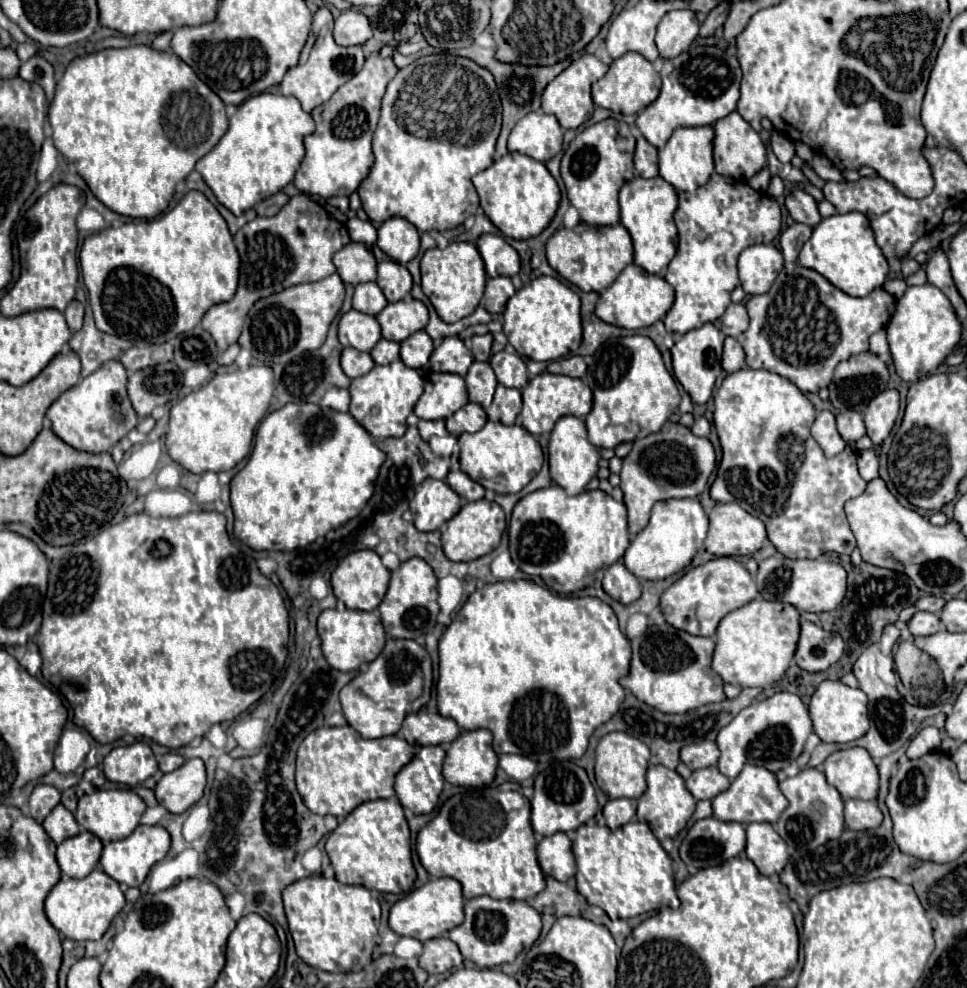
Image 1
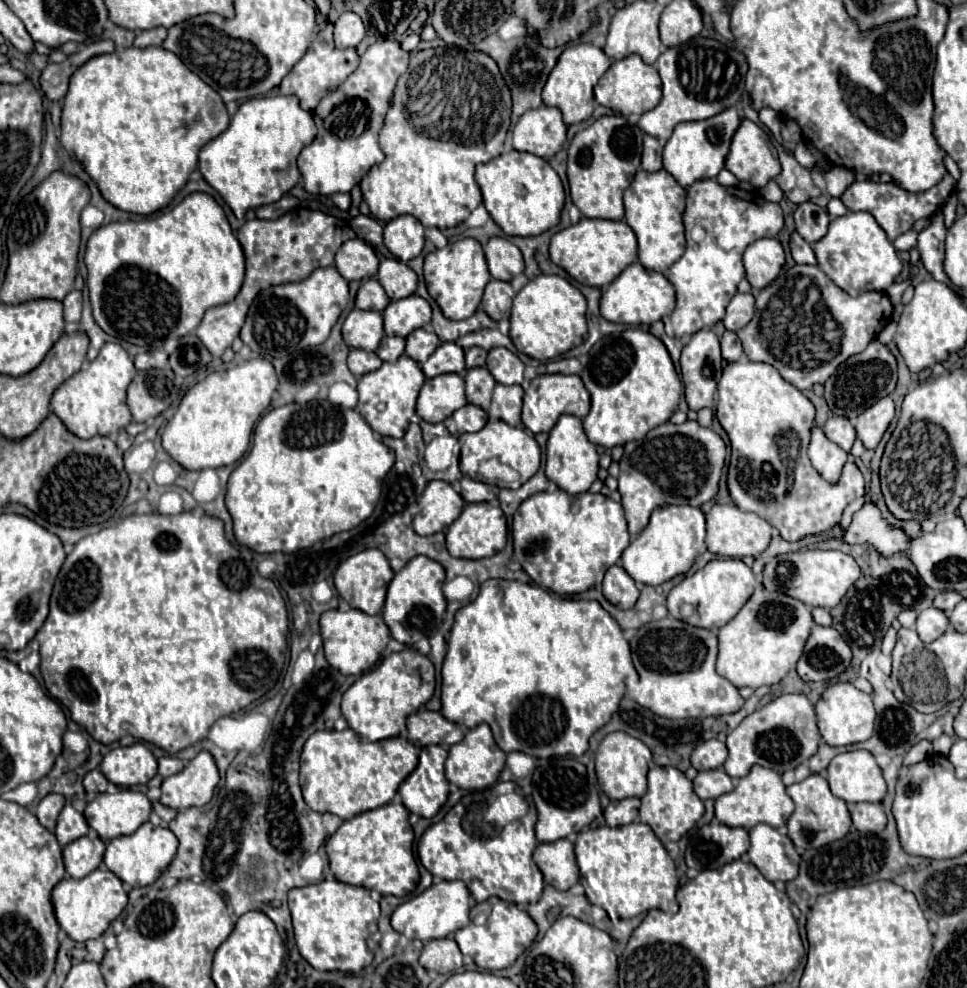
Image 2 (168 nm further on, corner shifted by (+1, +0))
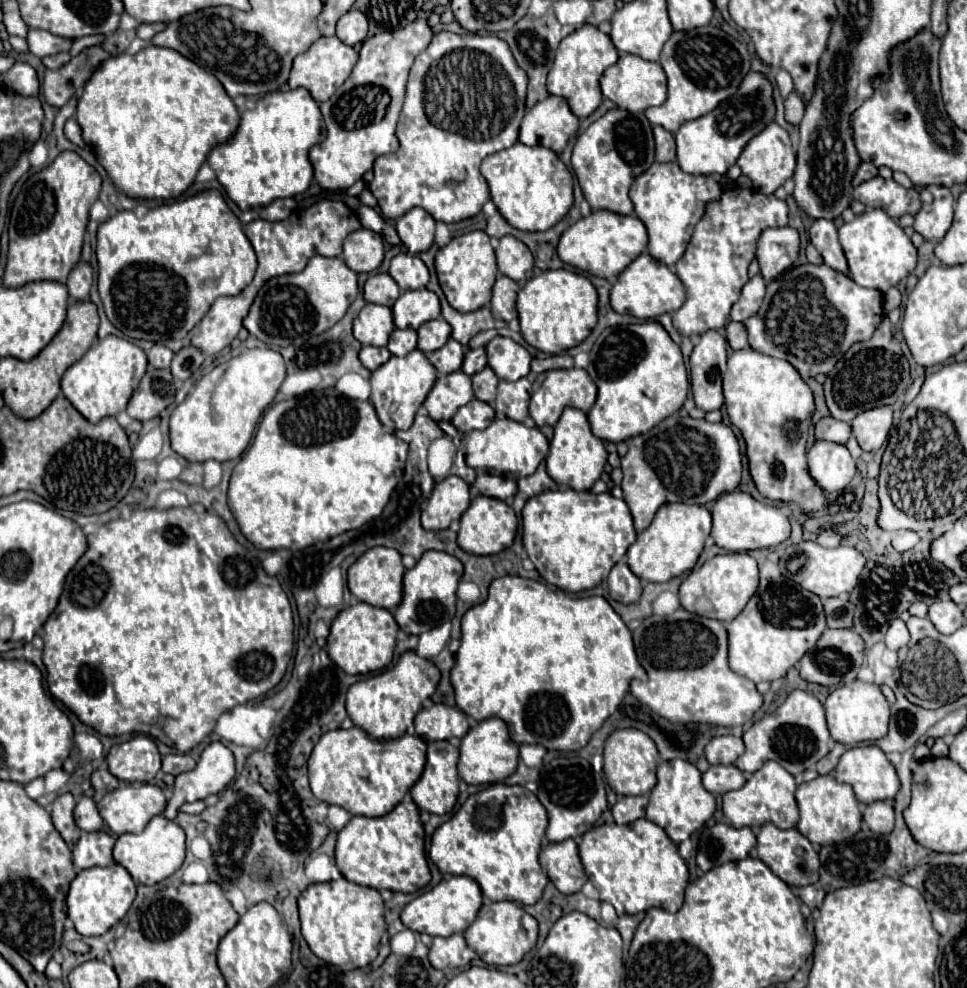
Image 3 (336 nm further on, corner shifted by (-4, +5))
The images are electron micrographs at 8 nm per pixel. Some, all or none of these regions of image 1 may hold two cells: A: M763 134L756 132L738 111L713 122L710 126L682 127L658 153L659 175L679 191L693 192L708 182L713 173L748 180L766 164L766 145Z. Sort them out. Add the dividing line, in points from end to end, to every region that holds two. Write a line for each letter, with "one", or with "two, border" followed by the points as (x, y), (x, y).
A: two, border (711, 124), (711, 151), (715, 172)

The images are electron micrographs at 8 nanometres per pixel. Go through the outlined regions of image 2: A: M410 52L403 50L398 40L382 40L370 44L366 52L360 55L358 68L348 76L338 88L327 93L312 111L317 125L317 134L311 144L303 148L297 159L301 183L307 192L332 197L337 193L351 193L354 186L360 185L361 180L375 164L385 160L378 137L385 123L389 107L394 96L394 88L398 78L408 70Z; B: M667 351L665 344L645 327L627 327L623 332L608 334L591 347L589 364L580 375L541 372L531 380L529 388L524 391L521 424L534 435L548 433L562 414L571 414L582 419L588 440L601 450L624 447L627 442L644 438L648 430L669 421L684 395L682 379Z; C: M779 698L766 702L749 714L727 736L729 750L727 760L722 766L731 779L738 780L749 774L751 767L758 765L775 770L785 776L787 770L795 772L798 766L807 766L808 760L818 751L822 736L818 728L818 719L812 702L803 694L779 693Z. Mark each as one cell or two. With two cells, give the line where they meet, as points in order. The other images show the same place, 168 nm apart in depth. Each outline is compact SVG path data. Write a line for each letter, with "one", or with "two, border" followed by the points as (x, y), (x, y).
A: one
B: two, border (580, 375), (579, 377), (588, 391), (590, 400), (589, 411), (584, 416), (584, 419)
C: one

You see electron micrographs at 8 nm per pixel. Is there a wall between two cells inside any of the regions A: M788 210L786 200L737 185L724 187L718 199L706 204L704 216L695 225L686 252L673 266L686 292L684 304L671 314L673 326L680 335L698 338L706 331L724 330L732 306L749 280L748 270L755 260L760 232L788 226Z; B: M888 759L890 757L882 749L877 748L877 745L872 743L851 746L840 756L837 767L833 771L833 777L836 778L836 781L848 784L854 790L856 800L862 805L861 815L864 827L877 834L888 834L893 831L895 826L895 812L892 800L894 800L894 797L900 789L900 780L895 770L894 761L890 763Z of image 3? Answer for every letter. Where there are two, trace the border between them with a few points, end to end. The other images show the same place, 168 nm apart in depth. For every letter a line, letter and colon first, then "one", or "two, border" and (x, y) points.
A: one
B: two, border (891, 801), (886, 799), (874, 800), (862, 805)

